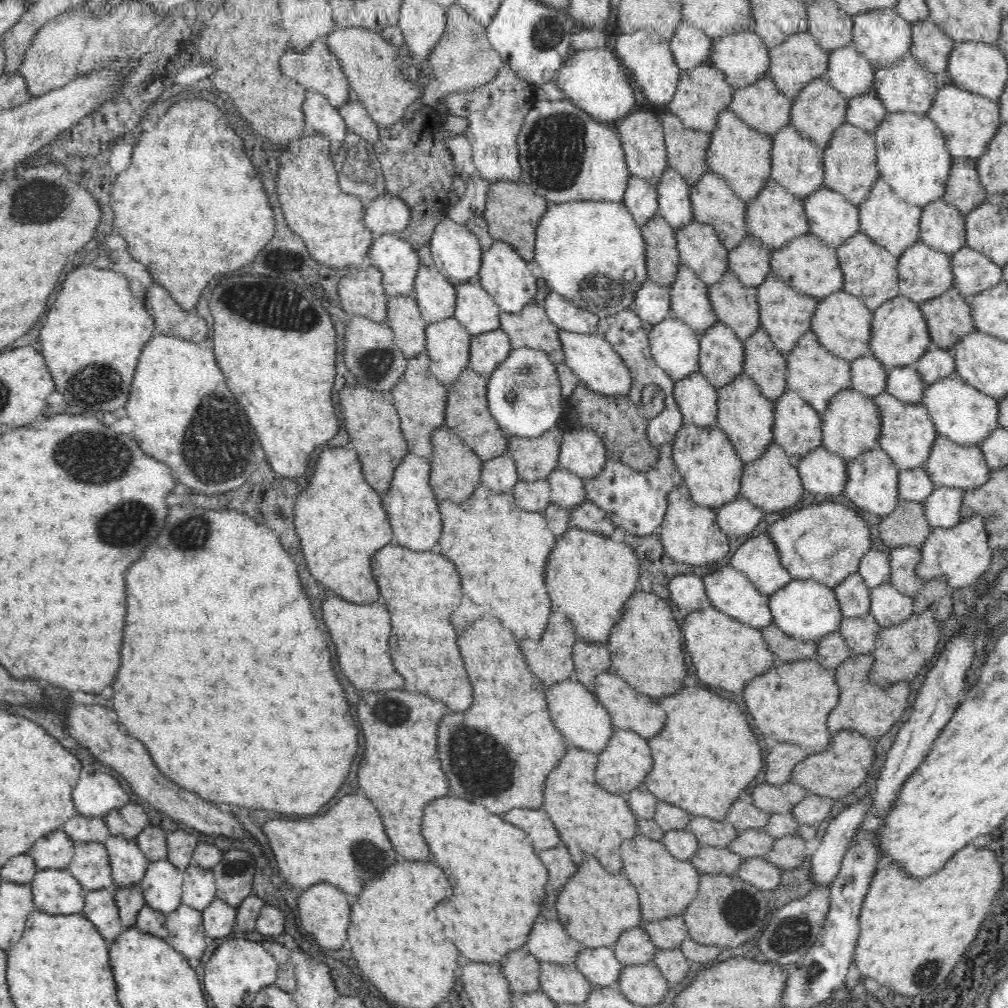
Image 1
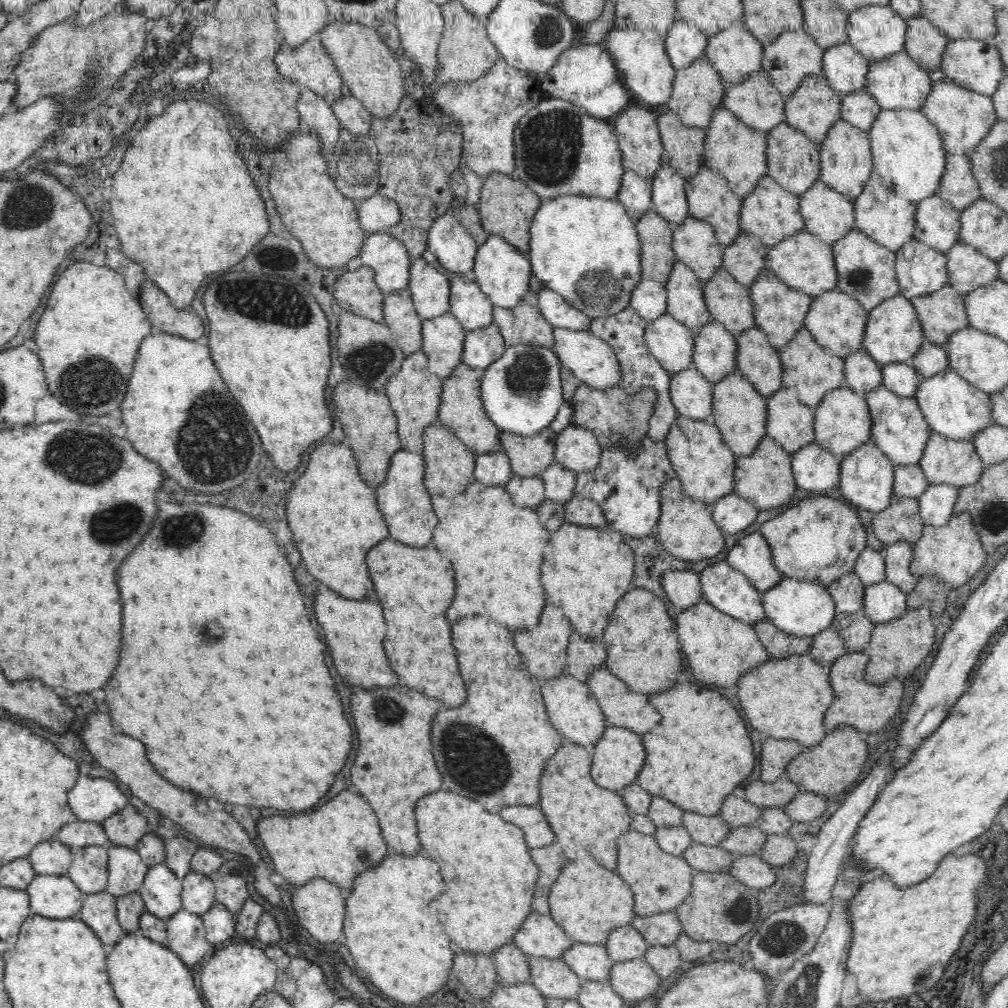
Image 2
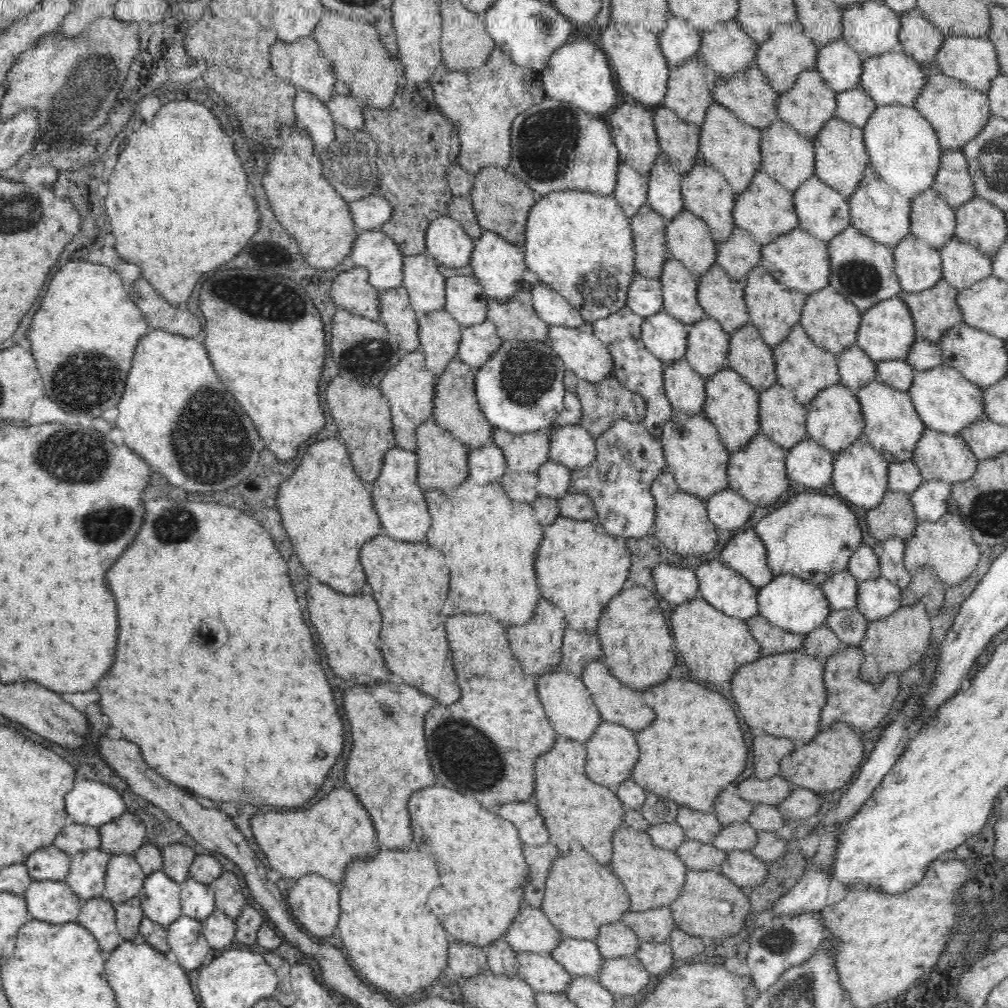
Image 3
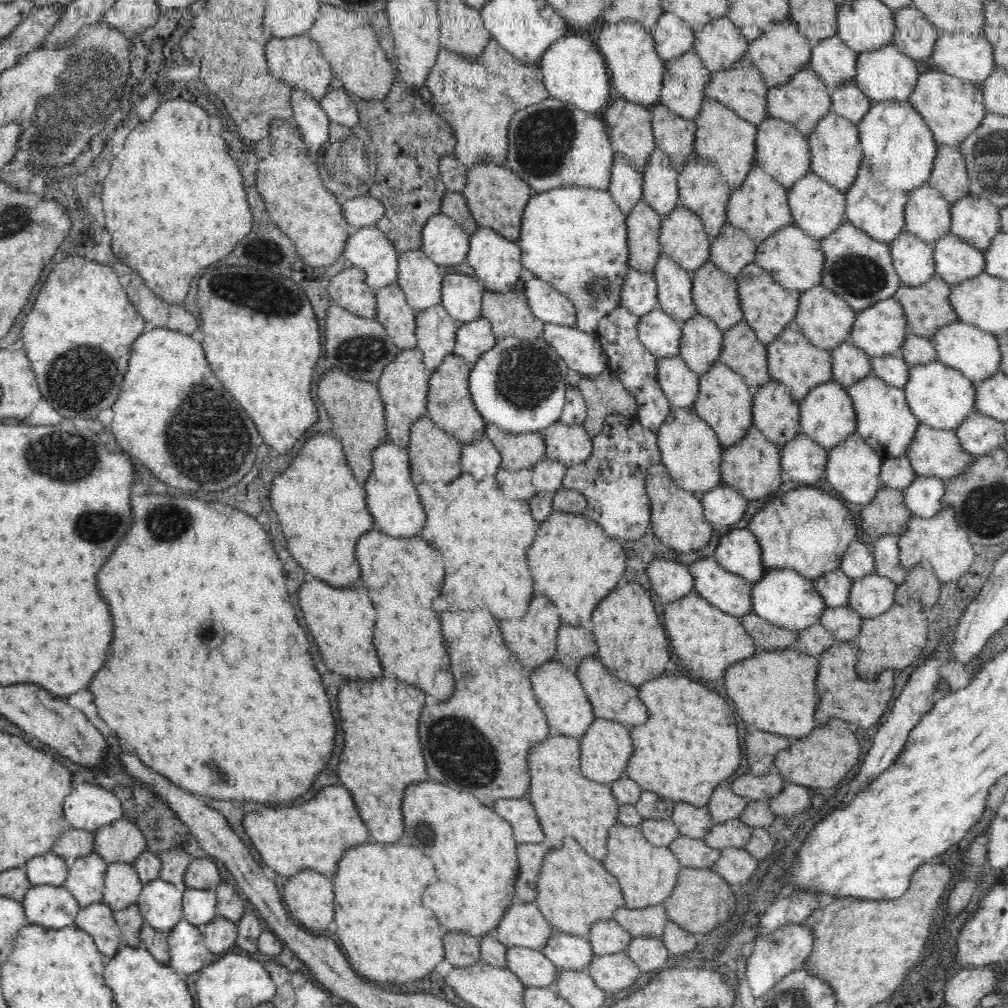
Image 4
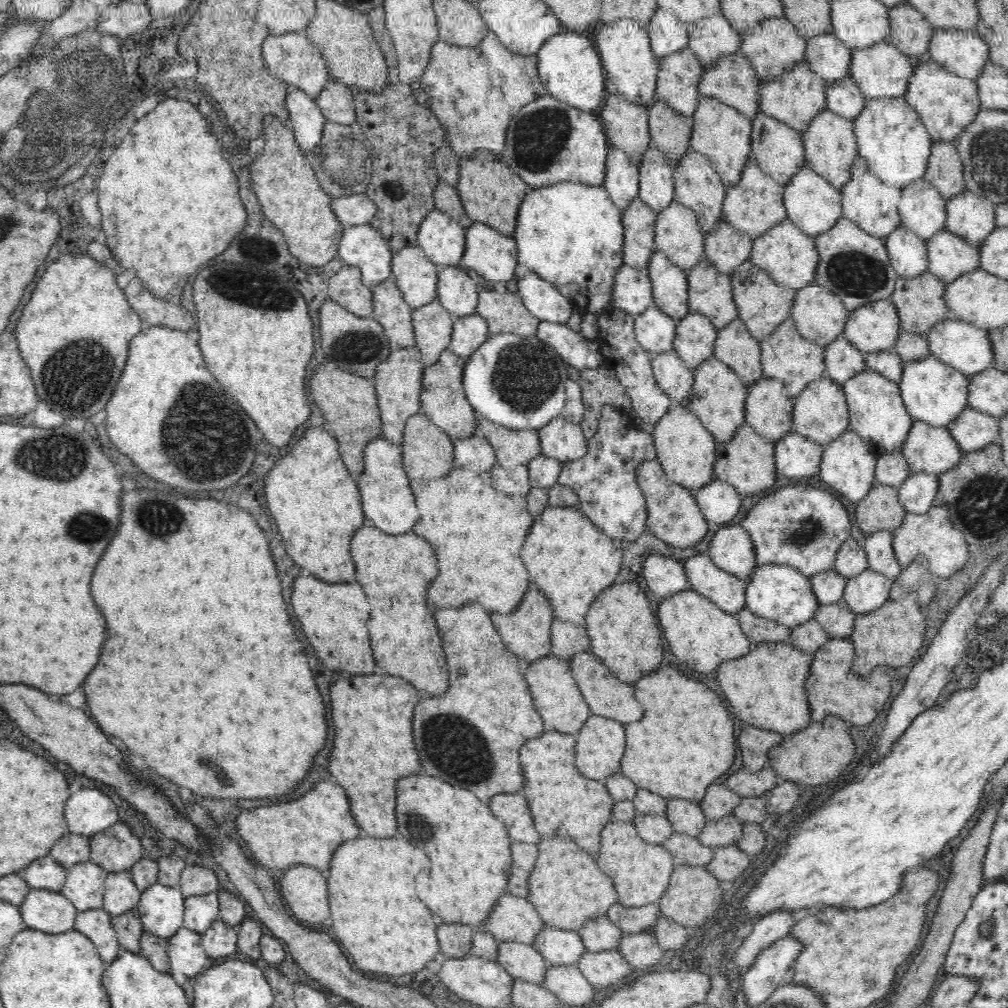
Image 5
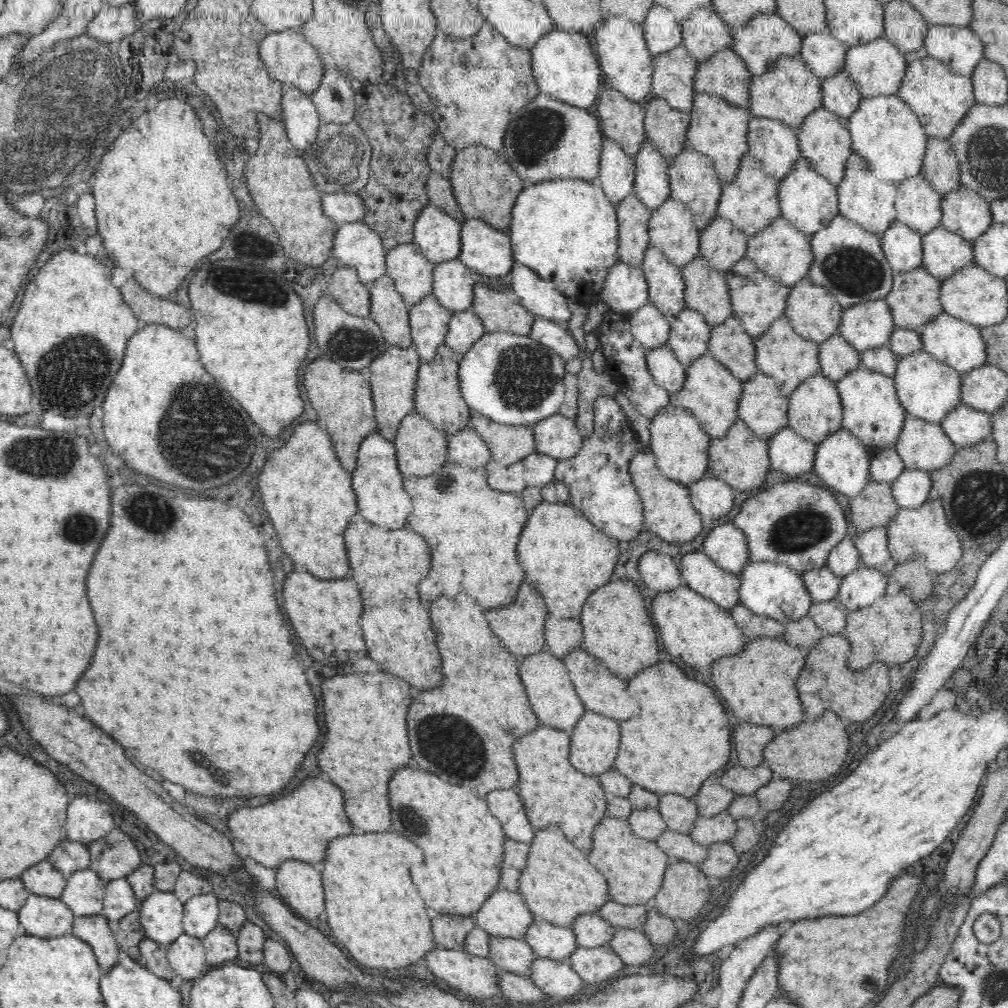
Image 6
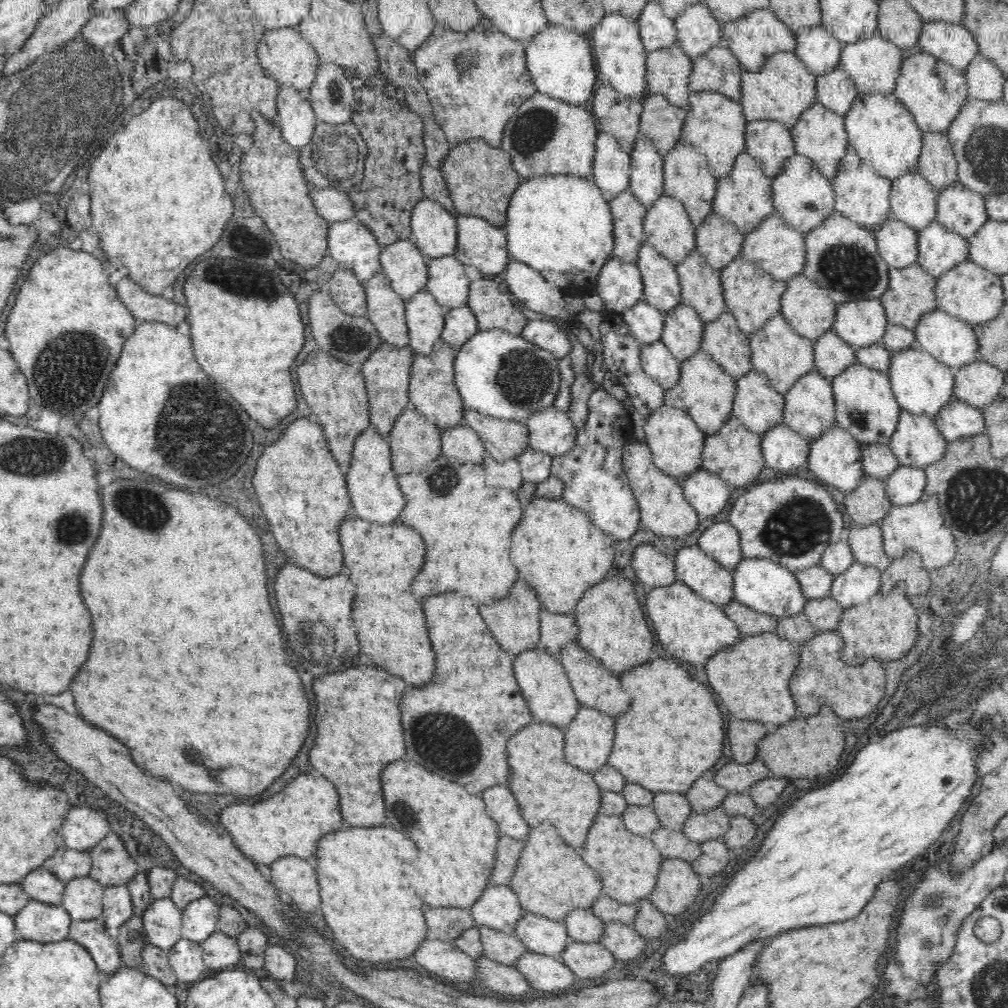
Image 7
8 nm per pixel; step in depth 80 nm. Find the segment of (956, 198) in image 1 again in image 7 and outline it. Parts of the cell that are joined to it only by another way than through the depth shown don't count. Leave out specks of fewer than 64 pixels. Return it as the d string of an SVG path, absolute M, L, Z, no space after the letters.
M926 131L917 160L917 171L937 192L957 181L957 161L949 138L942 133Z

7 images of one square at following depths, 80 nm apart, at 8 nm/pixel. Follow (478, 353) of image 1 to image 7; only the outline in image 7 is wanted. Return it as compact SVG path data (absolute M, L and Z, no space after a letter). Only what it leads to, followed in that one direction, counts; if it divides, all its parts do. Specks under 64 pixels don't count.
M468 305L454 307L448 309L445 314L445 323L440 339L458 351L472 335L480 330L477 318Z

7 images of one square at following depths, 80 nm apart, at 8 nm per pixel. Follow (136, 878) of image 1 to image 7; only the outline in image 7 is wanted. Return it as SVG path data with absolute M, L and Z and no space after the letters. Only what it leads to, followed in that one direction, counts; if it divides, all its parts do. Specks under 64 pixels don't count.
M127 885L106 886L103 896L103 914L101 916L106 930L114 933L132 914L132 897Z

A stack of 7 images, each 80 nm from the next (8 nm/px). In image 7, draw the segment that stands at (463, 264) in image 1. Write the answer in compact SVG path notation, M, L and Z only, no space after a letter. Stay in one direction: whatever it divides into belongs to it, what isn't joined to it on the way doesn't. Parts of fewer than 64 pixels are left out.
M424 198L414 206L410 216L410 237L426 259L454 255L457 247L457 220L440 203Z

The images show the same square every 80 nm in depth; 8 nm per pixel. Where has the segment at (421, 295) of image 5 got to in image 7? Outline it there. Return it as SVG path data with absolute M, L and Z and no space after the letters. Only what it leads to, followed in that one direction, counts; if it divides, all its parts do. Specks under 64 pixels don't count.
M412 239L390 243L380 253L381 270L404 302L409 301L418 291L425 290L428 280L427 261Z

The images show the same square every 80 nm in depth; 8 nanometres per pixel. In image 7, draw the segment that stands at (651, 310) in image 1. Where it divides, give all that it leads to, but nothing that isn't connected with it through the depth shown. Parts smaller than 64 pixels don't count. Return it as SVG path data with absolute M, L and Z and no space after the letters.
M608 259L597 276L596 293L608 312L624 312L644 300L640 269L622 259Z

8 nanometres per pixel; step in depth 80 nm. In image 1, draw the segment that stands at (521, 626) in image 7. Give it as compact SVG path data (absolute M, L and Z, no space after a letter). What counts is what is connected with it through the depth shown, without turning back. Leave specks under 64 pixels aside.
M560 612L560 618L554 620L552 628L548 626L540 640L521 639L518 640L519 647L523 652L523 657L527 662L528 668L546 686L562 682L564 679L574 677L573 646L580 640L575 628L570 624L570 620Z

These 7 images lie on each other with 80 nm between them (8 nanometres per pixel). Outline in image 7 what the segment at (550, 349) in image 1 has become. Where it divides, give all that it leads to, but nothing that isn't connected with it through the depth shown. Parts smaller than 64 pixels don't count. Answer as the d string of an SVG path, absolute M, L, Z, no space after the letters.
M491 277L470 283L467 305L481 330L502 329L518 336L529 321L514 296Z

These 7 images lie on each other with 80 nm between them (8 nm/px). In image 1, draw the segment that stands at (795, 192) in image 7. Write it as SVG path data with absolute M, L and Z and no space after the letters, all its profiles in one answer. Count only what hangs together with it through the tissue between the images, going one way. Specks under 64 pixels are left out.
M822 186L802 201L810 232L833 249L861 231L857 206L839 192Z

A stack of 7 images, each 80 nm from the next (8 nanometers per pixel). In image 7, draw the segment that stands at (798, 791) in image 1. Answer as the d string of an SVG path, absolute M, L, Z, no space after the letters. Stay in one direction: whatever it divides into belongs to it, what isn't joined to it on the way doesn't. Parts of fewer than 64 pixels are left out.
M759 759L750 764L733 760L716 772L713 781L730 792L744 792L768 776L770 776L769 768Z

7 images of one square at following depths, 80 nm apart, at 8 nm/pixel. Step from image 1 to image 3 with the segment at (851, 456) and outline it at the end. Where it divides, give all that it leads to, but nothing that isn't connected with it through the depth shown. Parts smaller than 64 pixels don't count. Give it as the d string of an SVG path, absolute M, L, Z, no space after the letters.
M846 385L830 386L818 392L807 409L807 423L805 430L809 438L823 446L827 451L838 454L863 436L863 414L861 405L855 396L854 390Z

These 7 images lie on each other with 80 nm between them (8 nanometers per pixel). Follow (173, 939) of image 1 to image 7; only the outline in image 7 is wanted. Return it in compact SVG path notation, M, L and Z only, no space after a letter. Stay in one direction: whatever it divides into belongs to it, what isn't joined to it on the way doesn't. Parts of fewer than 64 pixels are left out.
M182 938L167 950L169 966L176 973L178 982L198 982L206 972L204 953L200 943Z

